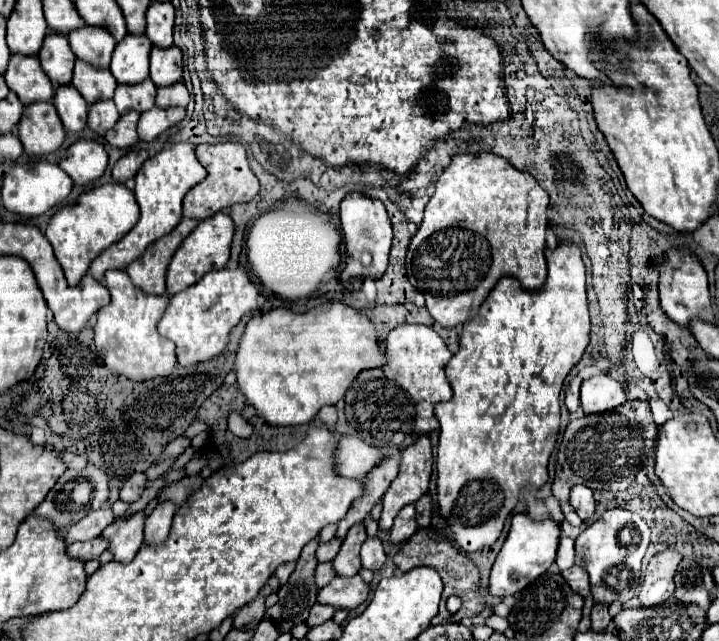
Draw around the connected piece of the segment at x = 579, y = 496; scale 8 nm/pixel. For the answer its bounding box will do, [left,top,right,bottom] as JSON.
[571,485,595,521]

